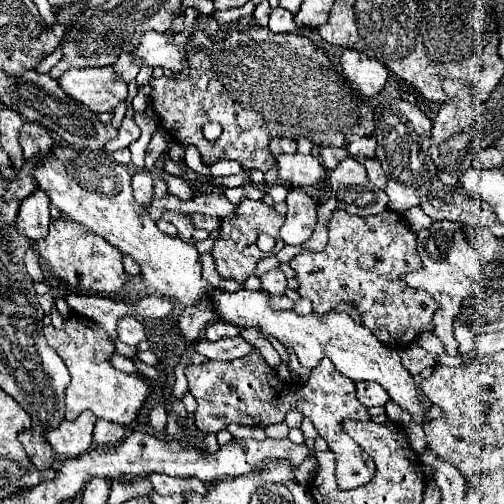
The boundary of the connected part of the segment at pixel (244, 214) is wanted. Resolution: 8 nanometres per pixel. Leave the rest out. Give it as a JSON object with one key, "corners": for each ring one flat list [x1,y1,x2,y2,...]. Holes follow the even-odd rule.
{"corners":[[244,198,244,200,236,206,236,216,230,216,230,218,222,220,218,240,214,242,212,256,214,256,218,274,220,274,224,280,246,282,248,276,254,274,258,260,266,258,266,256,274,256,274,254,278,254,280,248,284,246,282,238,278,236,278,230,280,230,282,224,284,224,284,216,280,216,274,208,268,208,264,202,254,202,254,200],[262,232,264,232,264,234,270,234,270,236,276,238,276,246,274,246,274,250,268,252,268,254,260,252,258,246,256,246,256,238,258,238,258,234,262,234]]}

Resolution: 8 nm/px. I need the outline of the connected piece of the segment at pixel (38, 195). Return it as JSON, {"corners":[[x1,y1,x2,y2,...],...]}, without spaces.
{"corners":[[36,190,30,194,18,208,16,216,16,230,18,234,24,232,24,238,28,240,40,240,48,234,48,226,52,222,50,218,50,200,46,198,44,190]]}

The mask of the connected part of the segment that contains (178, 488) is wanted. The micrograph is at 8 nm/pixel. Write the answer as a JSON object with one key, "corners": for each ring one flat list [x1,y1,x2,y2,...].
{"corners":[[152,474,150,482,154,486,154,492,158,492,162,496,186,494,186,490,206,494,206,484,200,482,198,478,170,478,166,474]]}

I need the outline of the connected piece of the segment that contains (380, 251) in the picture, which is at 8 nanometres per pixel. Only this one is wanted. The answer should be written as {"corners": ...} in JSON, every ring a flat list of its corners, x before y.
{"corners":[[340,208,334,210,326,250,306,250,294,256,290,266,300,284,298,292,302,298,312,302,314,314,326,314,342,302,352,302,358,306,364,326,368,326,368,330,388,346,406,346,418,334,434,330,432,316,438,310,434,298,400,280,400,274,420,266,420,256,416,252,416,234,398,212,386,210,376,216,354,216]]}

